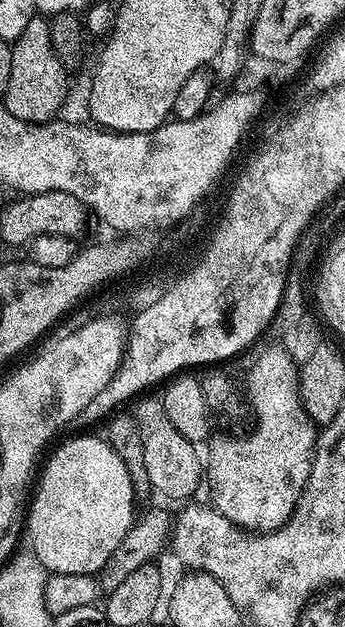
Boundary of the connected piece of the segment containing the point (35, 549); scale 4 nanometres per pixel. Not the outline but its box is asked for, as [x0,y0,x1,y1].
[28,436,135,574]

